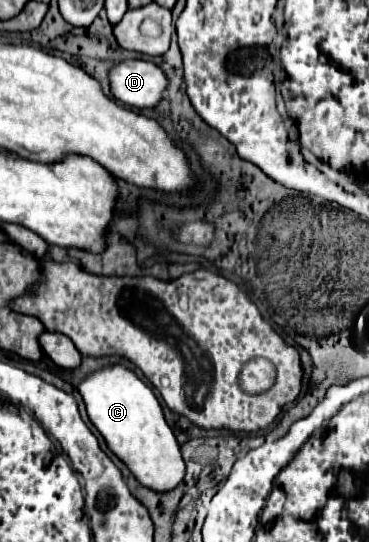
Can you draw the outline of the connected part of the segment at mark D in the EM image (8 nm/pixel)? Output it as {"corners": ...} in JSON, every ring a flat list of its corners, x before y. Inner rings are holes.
{"corners":[[123,60,109,68,111,94,127,106,153,108,167,88,167,78,159,66,145,60]]}

